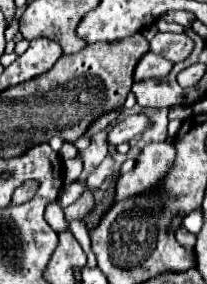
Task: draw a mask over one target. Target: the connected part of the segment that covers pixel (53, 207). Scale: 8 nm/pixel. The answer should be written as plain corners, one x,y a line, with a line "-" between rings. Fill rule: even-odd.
50,204
50,208
46,208
46,222
48,222
58,234
60,234
60,232
66,232
66,228
70,226
70,222
66,220
60,204

